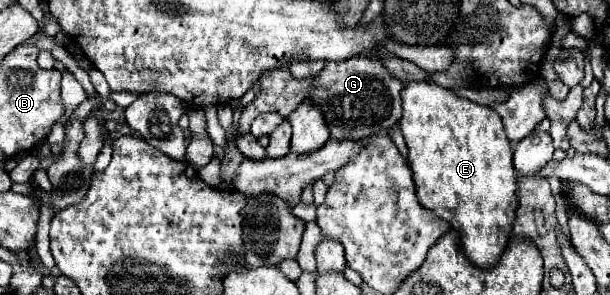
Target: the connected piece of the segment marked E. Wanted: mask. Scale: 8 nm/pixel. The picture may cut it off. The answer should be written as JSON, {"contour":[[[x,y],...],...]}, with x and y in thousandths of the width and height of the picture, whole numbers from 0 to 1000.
{"contour":[[[670,278],[657,325],[661,400],[654,407],[654,434],[670,502],[670,563],[677,576],[687,692],[700,712],[710,712],[720,739],[733,746],[752,786],[759,854],[772,895],[782,908],[815,902],[825,847],[834,827],[844,725],[851,705],[841,508],[834,468],[828,461],[818,386],[802,359],[785,359],[772,339],[752,332],[743,319],[743,305],[733,305],[710,278]]]}

